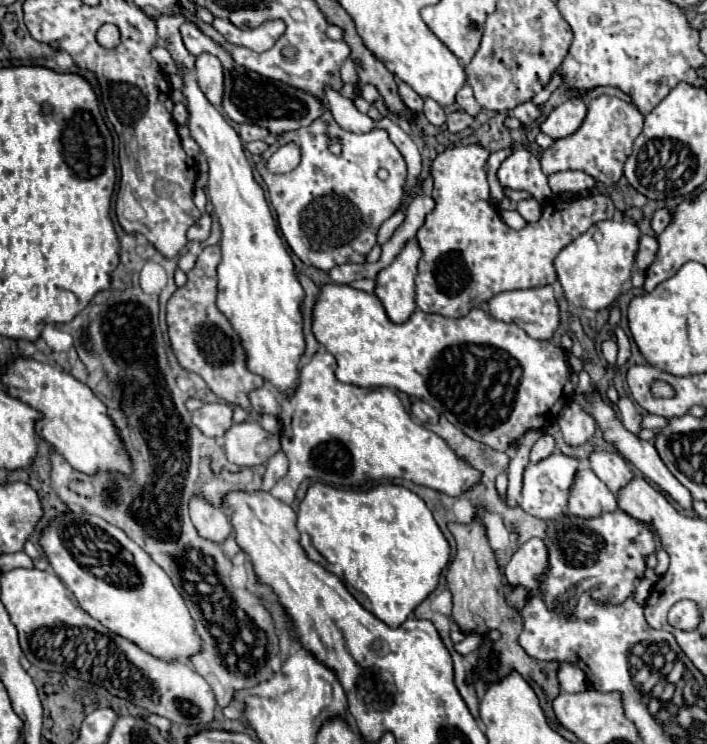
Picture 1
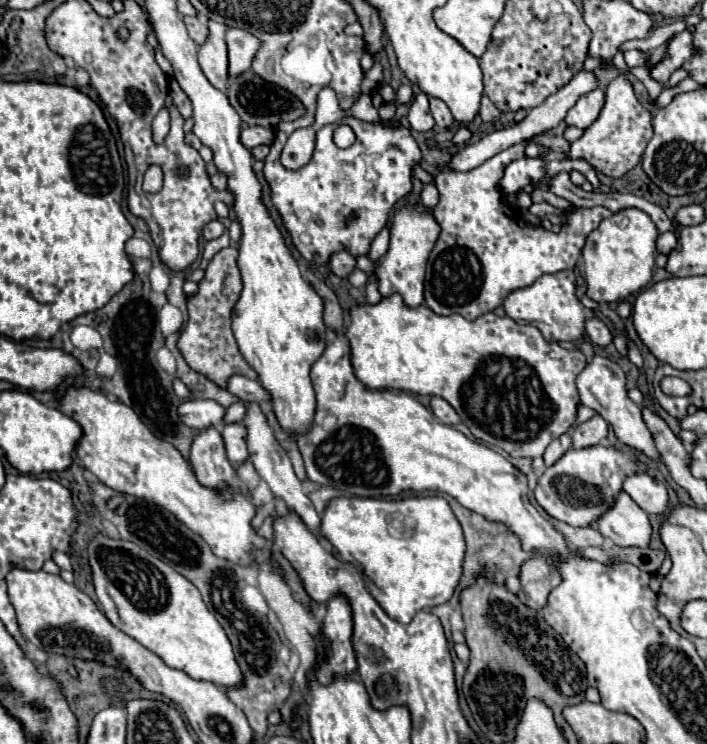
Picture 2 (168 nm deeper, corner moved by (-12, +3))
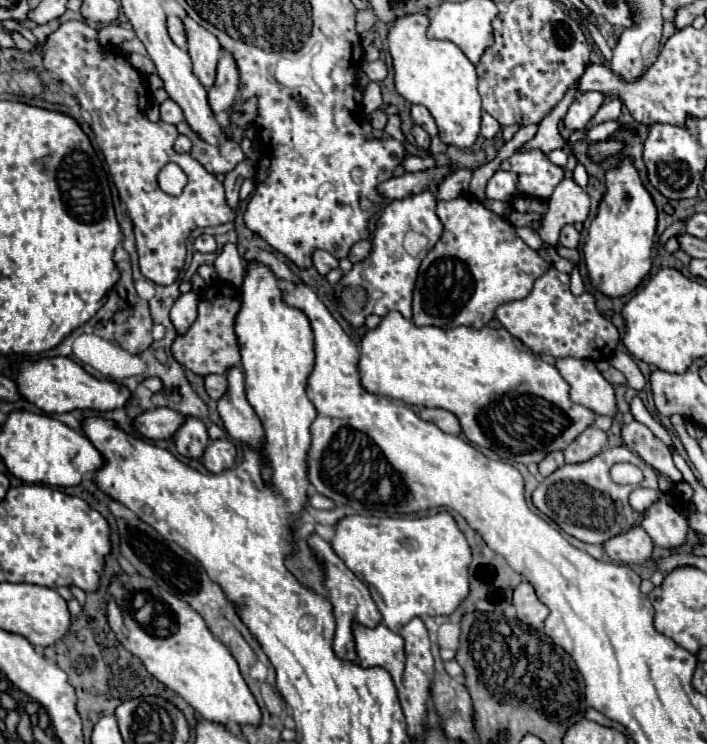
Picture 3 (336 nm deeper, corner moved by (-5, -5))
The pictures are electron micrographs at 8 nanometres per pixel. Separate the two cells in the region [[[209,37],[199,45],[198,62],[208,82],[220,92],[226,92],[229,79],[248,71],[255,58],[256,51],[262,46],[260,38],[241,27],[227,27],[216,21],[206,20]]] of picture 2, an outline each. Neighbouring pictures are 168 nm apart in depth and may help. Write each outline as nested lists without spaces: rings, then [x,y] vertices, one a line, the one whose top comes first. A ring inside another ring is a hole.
[[[206,20],[209,37],[199,45],[198,62],[208,82],[220,92],[226,92],[229,79],[229,60],[226,45],[227,26],[216,21]]]
[[[227,27],[226,45],[228,50],[229,73],[231,78],[248,71],[256,51],[262,46],[260,38],[241,27]]]

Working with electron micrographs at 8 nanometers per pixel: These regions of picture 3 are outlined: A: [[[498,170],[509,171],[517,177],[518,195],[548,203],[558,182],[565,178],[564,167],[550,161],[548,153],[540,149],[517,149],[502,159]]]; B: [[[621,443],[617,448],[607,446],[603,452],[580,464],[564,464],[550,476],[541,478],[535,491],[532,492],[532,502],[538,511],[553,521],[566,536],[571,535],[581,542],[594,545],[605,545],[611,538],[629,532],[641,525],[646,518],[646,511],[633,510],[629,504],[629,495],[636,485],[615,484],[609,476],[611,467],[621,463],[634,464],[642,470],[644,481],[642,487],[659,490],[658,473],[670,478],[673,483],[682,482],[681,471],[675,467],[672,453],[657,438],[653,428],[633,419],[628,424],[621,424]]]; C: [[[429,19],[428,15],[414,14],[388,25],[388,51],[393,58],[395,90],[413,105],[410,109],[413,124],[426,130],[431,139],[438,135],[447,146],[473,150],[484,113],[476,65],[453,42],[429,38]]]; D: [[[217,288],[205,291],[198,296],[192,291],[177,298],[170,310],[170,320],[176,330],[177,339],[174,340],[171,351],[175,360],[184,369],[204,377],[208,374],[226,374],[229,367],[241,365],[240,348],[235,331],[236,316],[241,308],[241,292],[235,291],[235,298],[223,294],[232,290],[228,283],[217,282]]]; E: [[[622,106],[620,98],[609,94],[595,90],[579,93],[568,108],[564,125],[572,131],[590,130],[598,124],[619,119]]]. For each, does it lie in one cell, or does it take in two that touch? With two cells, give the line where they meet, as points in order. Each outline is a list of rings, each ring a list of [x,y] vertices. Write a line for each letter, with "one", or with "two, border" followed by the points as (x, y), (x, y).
A: one
B: two, border (620, 443), (626, 445), (640, 456), (657, 473)
C: two, border (413, 105), (422, 105), (428, 111), (435, 123), (438, 134)
D: two, border (199, 296), (196, 317), (186, 332), (178, 336)
E: two, border (605, 94), (602, 103), (584, 126), (584, 129)

